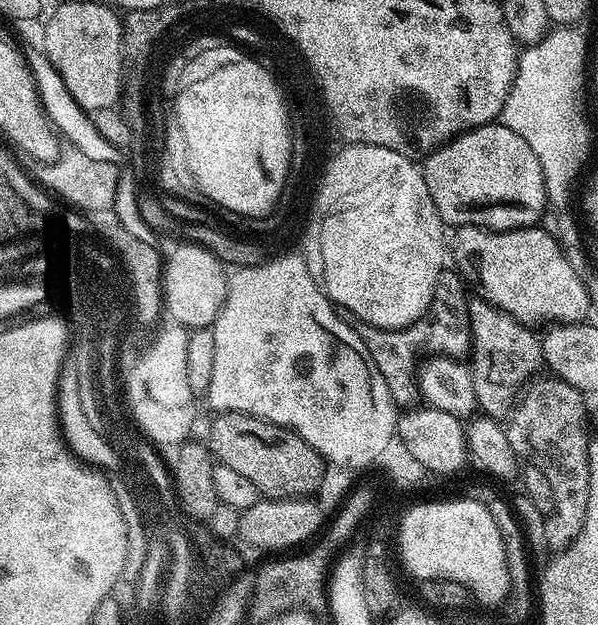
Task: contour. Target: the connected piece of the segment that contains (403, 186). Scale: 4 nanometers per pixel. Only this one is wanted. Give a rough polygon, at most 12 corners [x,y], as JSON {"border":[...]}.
{"border":[[347,146],[303,257],[384,330],[429,311],[447,226],[412,157]]}

